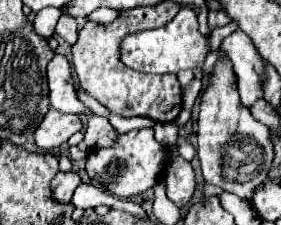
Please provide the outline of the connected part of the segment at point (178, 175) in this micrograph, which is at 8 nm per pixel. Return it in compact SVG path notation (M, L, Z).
M176 157L168 165L168 173L166 173L168 199L176 207L184 207L184 205L190 203L190 199L194 195L194 189L196 189L196 181L194 181L194 169L192 169L192 165L186 159Z

